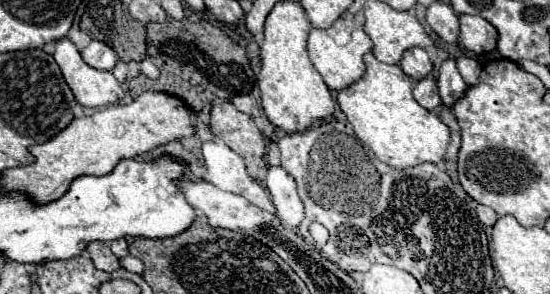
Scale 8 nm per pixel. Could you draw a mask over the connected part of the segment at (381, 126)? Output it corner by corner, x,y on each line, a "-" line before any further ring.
372,52
364,56
364,64
366,74
338,92
338,106
354,126
358,140
366,144
380,162
392,168
442,162
450,142
450,130
434,112
422,108
414,100
412,78
406,76
400,66
390,66
376,60

